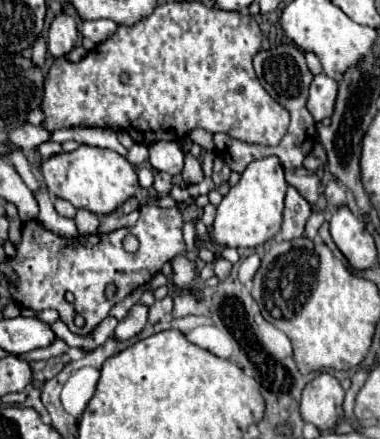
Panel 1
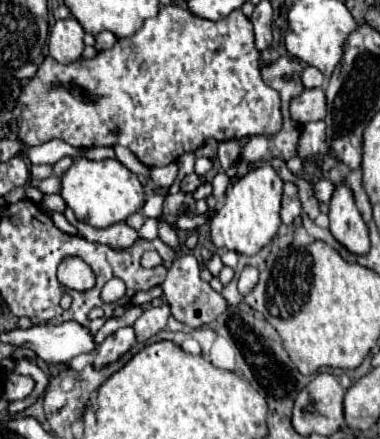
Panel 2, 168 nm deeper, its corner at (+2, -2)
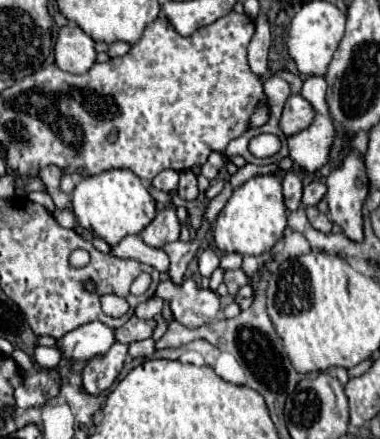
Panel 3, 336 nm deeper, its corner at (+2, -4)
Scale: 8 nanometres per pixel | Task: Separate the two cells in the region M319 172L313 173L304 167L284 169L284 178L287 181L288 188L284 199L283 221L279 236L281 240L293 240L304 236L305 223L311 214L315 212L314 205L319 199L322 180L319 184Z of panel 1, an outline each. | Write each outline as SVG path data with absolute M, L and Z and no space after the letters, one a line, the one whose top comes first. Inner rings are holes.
M304 167L284 169L284 178L287 185L295 187L299 195L303 196L307 203L315 205L319 199L322 180L319 184L319 172L313 173Z
M288 185L284 199L283 221L279 236L281 240L293 240L304 236L305 223L315 212L313 205L299 195L295 187Z

